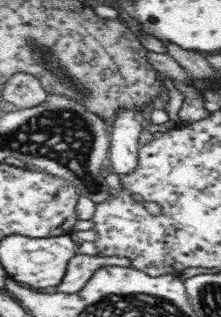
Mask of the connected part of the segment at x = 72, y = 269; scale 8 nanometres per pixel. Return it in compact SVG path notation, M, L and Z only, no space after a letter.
M76 254L62 277L62 280L54 288L57 293L77 293L89 281L93 272L101 265L114 264L122 267L132 267L132 261L125 257L89 257Z

